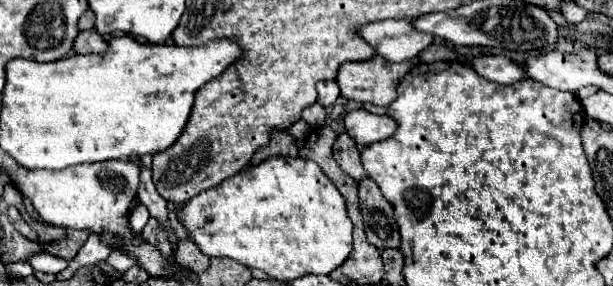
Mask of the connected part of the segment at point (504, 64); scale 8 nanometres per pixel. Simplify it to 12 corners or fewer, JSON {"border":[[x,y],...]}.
{"border":[[480,56],[472,68],[486,80],[516,84],[524,68],[506,56]]}

